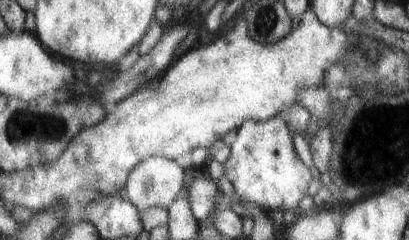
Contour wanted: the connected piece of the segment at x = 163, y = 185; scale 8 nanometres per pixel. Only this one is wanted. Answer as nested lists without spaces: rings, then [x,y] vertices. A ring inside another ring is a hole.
[[[151,156],[131,170],[126,194],[138,211],[167,208],[184,186],[184,169],[165,156]]]

